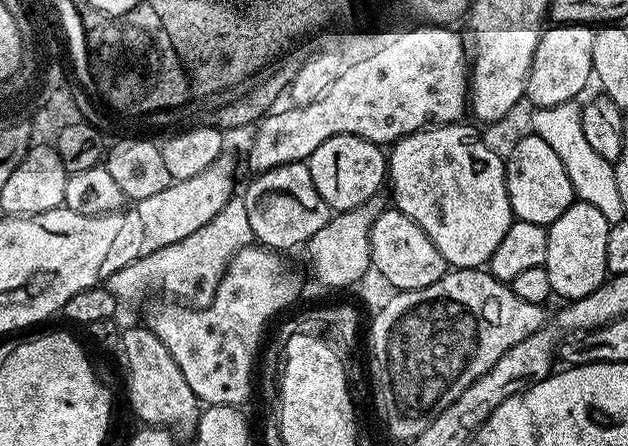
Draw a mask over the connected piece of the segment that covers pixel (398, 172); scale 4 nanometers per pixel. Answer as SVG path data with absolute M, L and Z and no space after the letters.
M464 123L411 132L391 145L386 156L386 176L390 188L392 184L395 207L422 226L453 269L484 268L514 219L504 177L505 157L488 148Z

